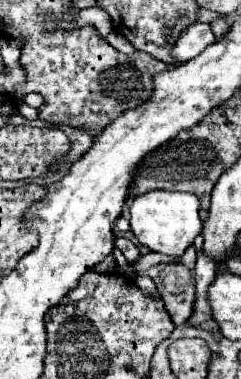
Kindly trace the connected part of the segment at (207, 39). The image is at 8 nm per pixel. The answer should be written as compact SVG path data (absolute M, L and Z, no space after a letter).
M196 23L186 27L186 31L180 33L178 41L172 47L172 59L174 61L186 61L198 57L210 43L214 43L214 33L208 23Z

